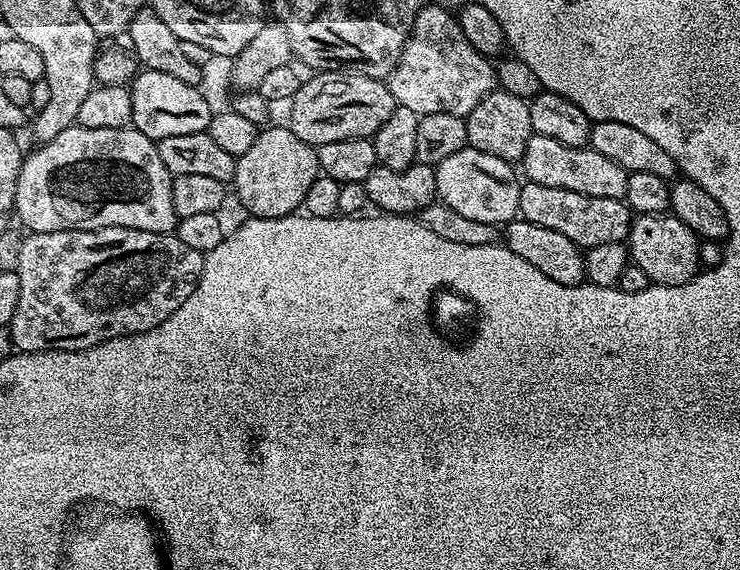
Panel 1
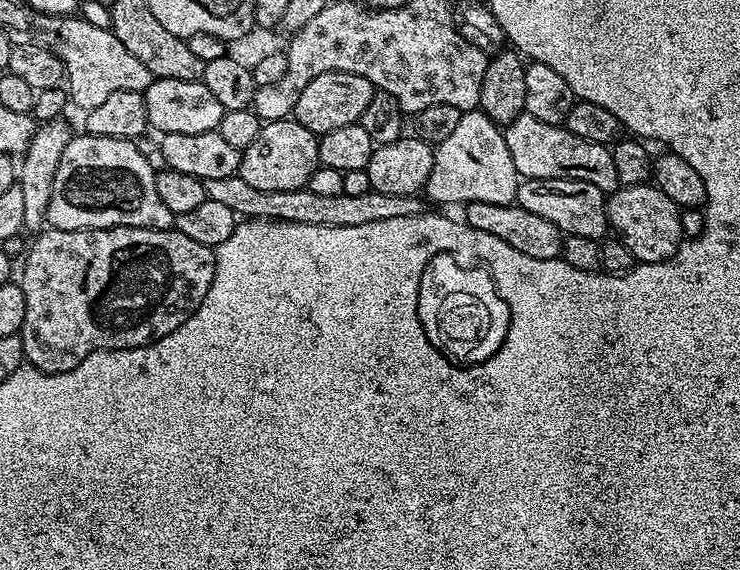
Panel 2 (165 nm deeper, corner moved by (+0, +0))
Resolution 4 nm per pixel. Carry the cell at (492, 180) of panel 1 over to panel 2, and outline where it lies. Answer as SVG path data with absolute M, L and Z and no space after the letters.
M464 110L458 118L458 127L446 137L446 142L435 145L430 178L424 183L423 195L436 204L457 204L457 206L474 202L503 204L513 199L517 183L514 162L510 159L510 150L506 147L506 138L501 125L492 121L485 112Z

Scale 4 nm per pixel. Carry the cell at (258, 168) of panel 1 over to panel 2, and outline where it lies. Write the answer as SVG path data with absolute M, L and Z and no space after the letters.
M294 118L287 120L270 120L261 127L258 138L243 148L240 154L240 171L242 182L255 186L258 190L298 190L307 188L310 174L321 167L317 133L306 130Z

